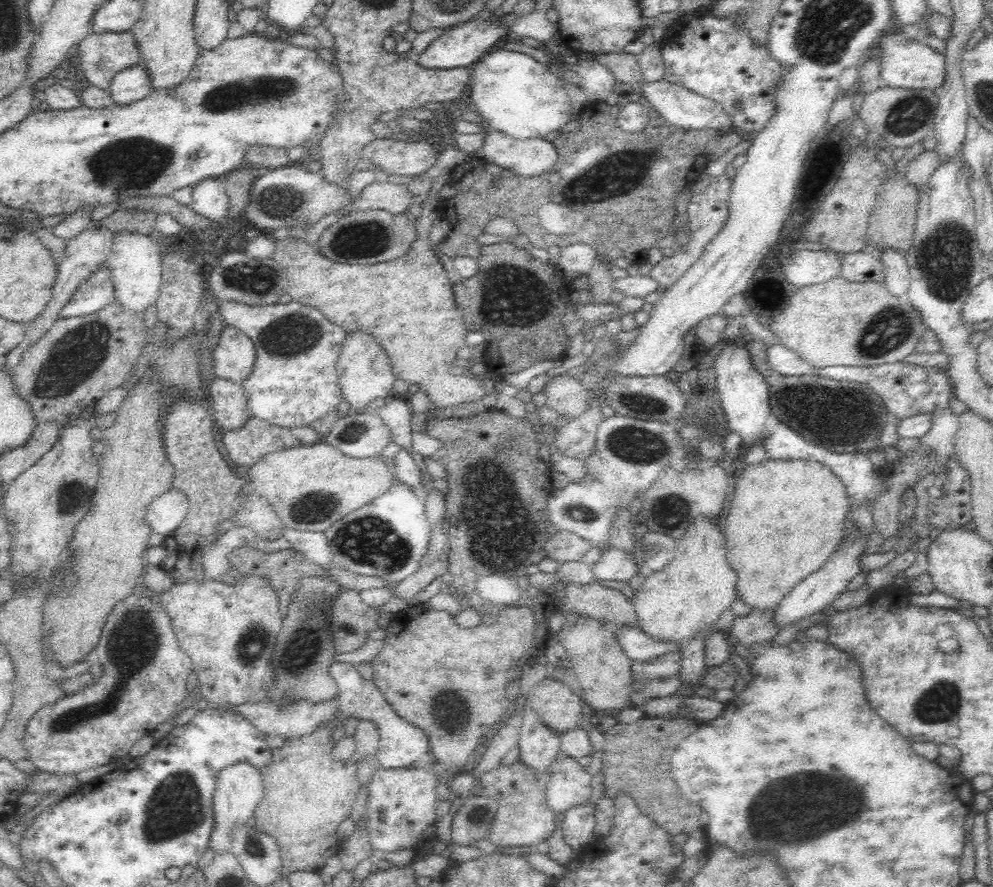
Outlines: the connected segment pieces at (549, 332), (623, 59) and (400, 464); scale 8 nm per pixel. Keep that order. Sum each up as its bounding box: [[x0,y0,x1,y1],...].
[[453,240,572,377],[594,52,641,85],[391,447,428,500]]

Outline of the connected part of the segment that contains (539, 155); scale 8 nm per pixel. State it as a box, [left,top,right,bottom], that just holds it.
[474,130,558,177]

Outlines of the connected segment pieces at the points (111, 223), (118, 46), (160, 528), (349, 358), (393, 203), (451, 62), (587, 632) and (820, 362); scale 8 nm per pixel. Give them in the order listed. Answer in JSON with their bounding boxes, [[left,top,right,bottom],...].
[[95,209,157,235],[74,32,140,91],[145,489,188,535],[336,332,395,413],[361,177,413,214],[416,13,510,70],[556,610,636,714],[764,276,926,368]]

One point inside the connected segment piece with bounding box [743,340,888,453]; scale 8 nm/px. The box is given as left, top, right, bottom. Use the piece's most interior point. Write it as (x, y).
(842, 416)

